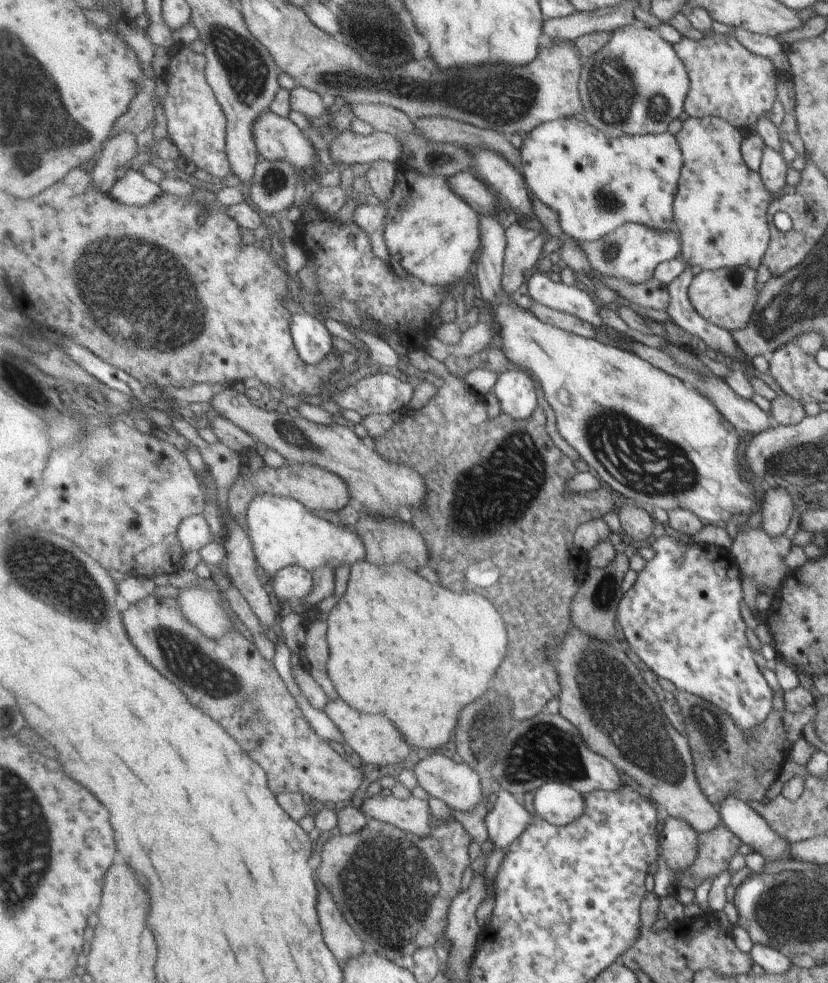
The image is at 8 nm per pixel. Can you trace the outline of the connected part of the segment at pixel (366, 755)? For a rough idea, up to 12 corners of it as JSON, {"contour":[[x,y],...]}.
{"contour":[[343,699],[328,718],[373,770],[401,764],[412,746],[383,713]]}

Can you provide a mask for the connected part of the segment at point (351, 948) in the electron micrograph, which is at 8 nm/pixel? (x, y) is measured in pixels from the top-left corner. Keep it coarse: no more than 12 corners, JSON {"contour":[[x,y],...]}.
{"contour":[[319,880],[319,916],[327,944],[343,964],[363,942]]}

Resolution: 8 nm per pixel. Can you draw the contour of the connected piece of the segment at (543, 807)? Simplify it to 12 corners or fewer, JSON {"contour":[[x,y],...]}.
{"contour":[[565,783],[533,793],[532,810],[567,826],[586,811],[586,797]]}

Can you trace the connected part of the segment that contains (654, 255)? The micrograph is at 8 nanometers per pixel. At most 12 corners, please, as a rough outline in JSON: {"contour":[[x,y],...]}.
{"contour":[[622,224],[581,241],[593,268],[637,284],[680,252],[675,229]]}

